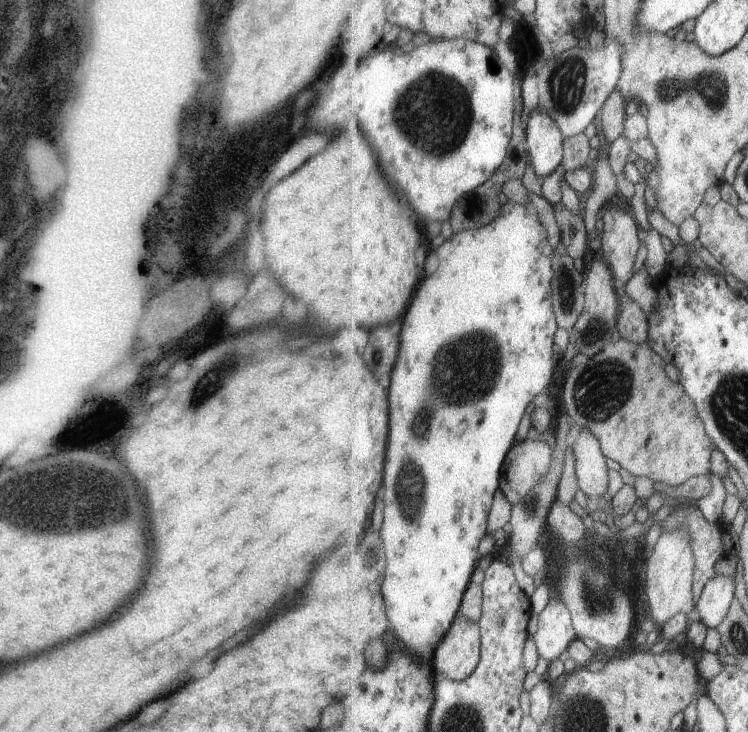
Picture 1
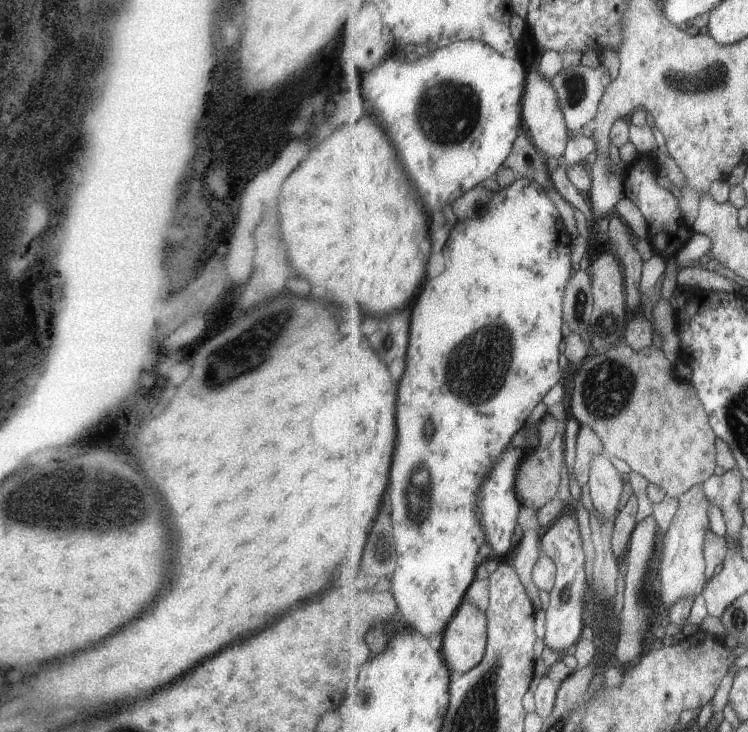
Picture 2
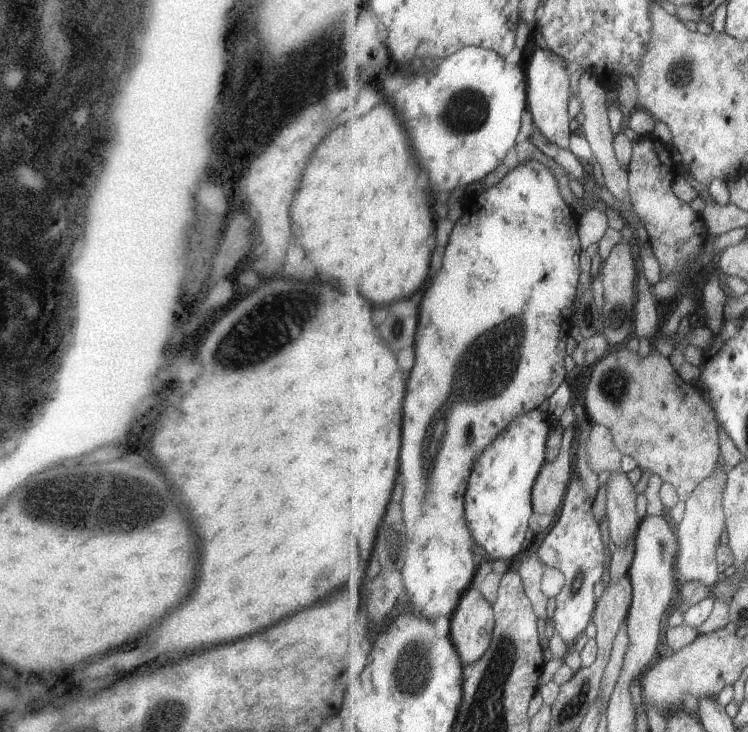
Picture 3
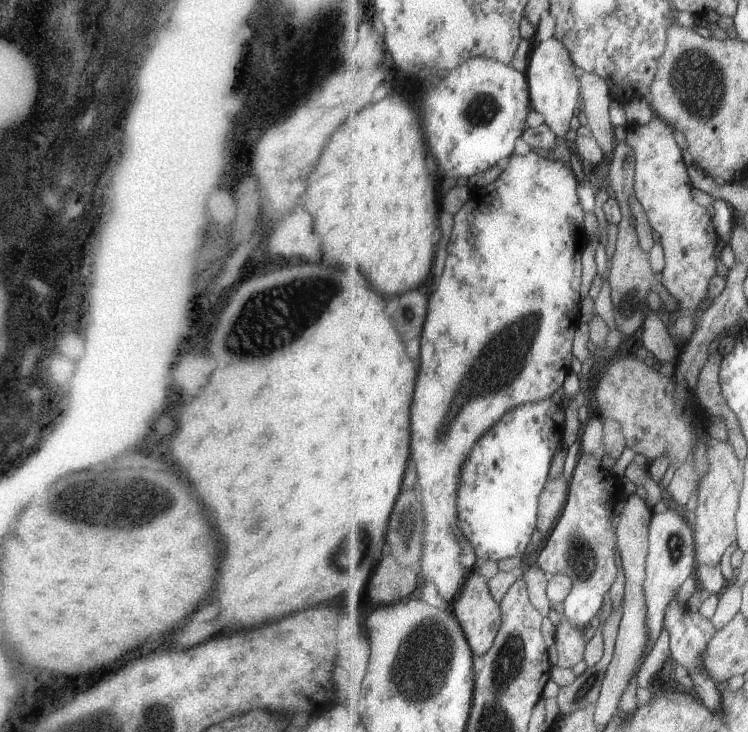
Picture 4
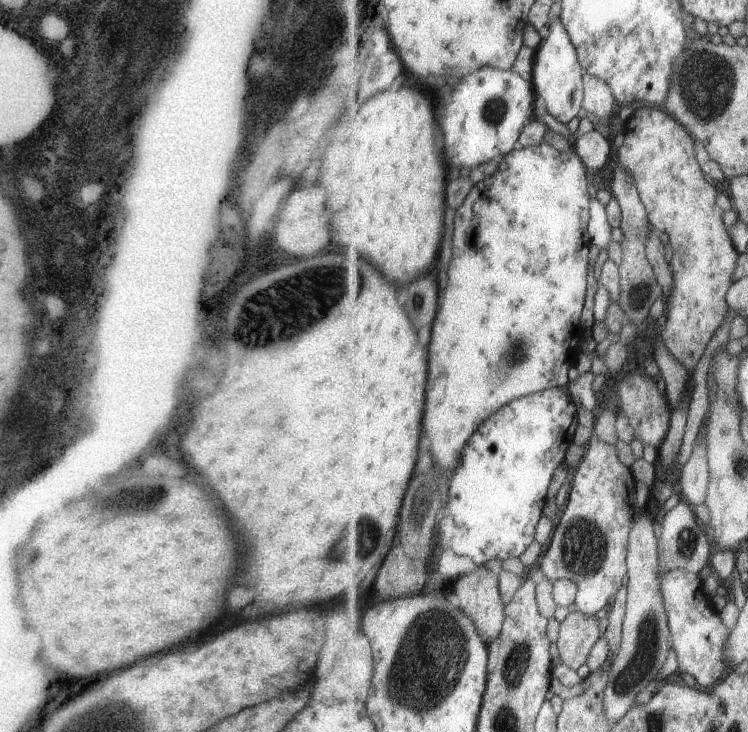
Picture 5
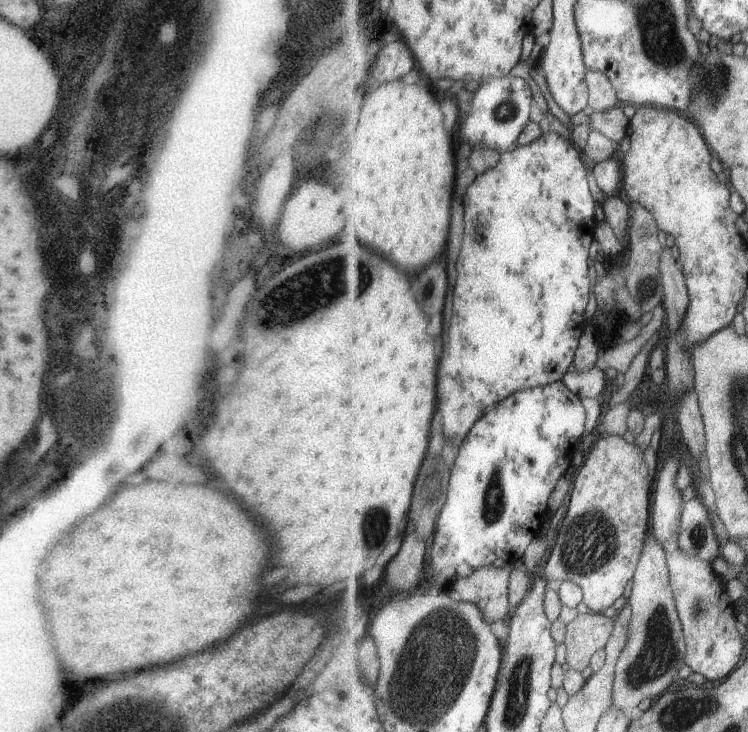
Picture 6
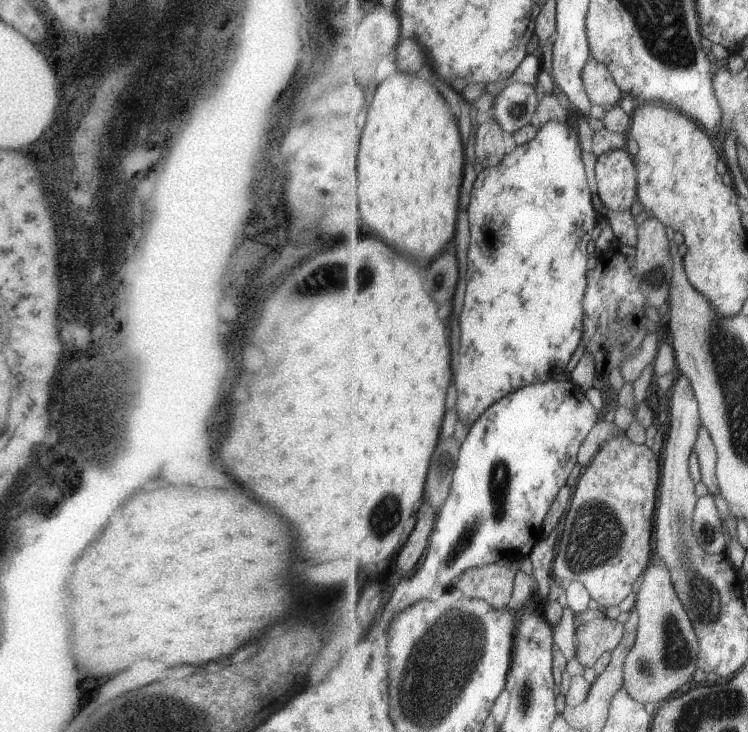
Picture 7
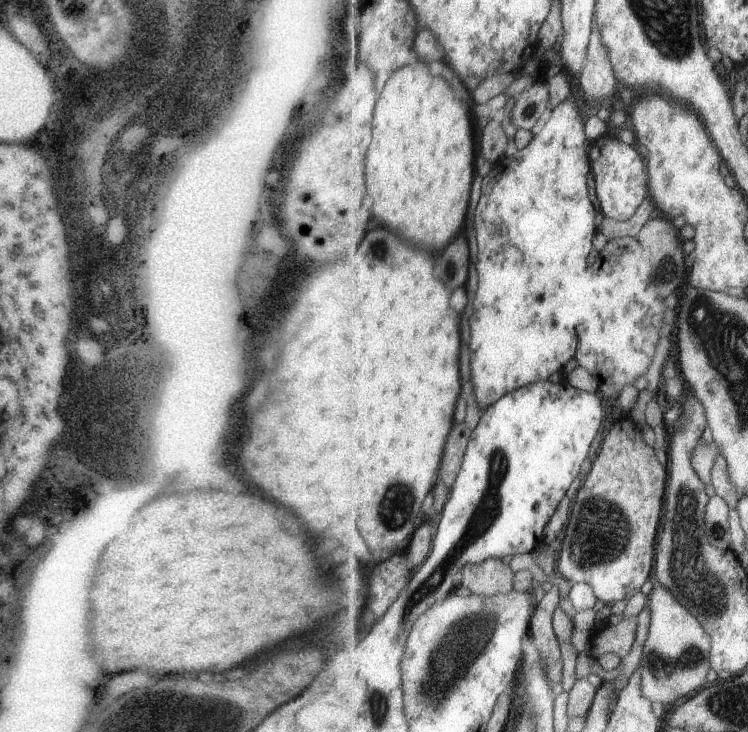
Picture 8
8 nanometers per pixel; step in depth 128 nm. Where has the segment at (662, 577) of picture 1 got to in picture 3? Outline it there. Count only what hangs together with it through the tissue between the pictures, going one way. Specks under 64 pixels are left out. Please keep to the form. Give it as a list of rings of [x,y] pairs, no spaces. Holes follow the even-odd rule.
[[[723,464],[719,465],[714,475],[703,480],[686,501],[684,520],[678,524],[676,532],[678,551],[674,563],[674,578],[678,588],[692,581],[713,588],[722,578],[718,572],[716,553],[721,532],[723,529],[726,530],[726,512],[722,506],[722,495],[726,490],[727,472],[728,469]]]

